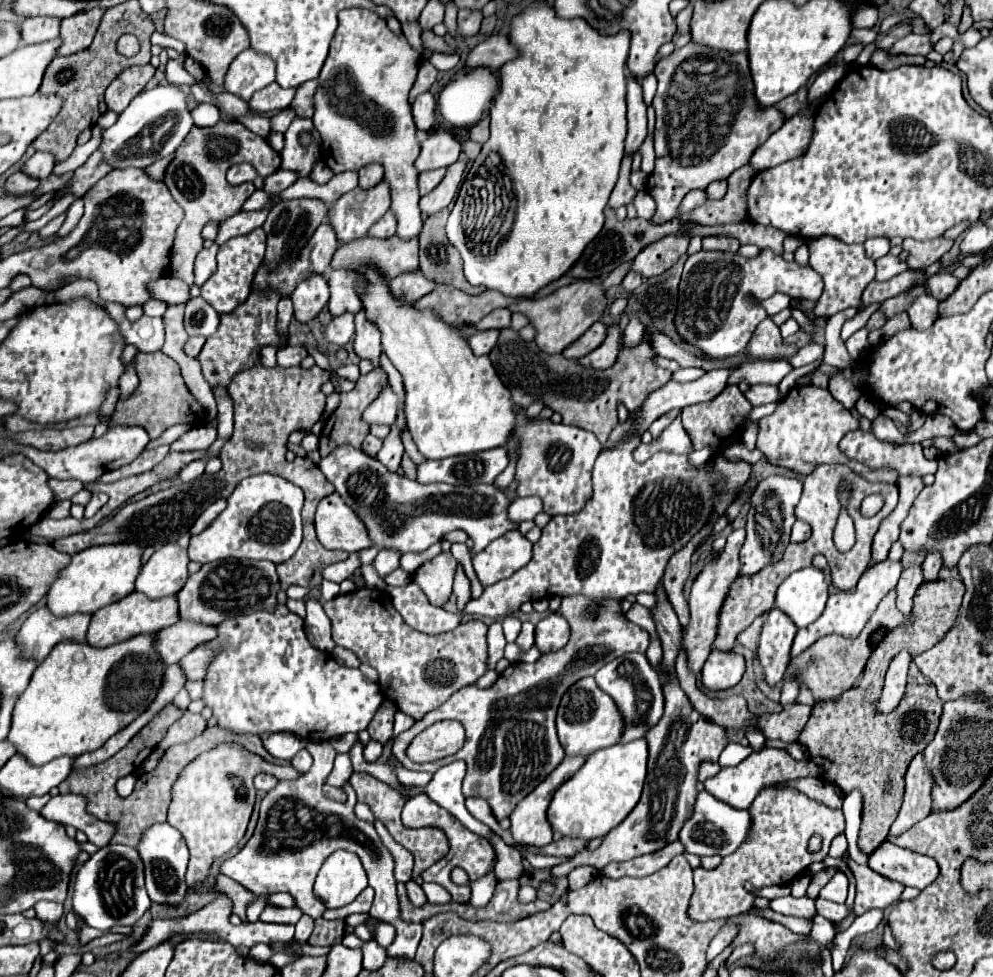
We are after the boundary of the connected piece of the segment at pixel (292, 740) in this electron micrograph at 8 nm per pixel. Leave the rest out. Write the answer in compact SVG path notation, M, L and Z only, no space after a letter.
M286 732L266 734L262 736L262 742L266 750L270 750L270 754L274 754L274 758L280 758L280 760L292 760L306 746L304 738L298 738L296 734L286 734Z

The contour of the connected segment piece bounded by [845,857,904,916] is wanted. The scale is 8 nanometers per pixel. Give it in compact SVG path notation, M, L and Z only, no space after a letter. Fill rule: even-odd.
M850 857L845 858L856 876L856 902L854 902L856 916L864 914L870 908L886 908L900 900L904 888L898 882L882 878L880 874L876 874L866 866L854 864Z

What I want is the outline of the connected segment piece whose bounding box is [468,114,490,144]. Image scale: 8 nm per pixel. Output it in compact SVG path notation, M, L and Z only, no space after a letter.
M484 114L482 120L480 120L478 124L474 124L474 126L468 130L468 138L474 140L474 142L480 142L480 144L486 142L486 138L488 138L488 124L490 124L488 114Z

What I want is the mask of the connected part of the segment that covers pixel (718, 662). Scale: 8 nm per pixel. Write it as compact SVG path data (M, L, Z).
M712 650L702 668L702 686L712 692L730 690L744 674L744 658L734 652Z

